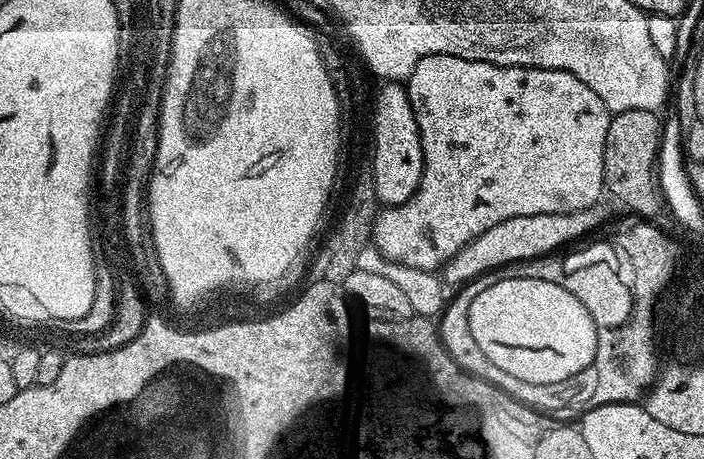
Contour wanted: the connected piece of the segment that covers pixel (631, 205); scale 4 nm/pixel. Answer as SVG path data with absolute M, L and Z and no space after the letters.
M626 110L625 112L618 112L612 116L612 121L610 122L610 126L606 130L606 150L604 151L604 186L605 189L610 193L612 192L612 196L616 200L621 200L622 203L625 204L626 207L629 208L629 213L635 214L640 218L656 218L652 216L656 216L660 211L664 212L665 198L660 188L660 176L657 172L657 160L660 156L660 141L663 138L663 130L661 128L662 120L659 115L655 112L651 112L650 110Z

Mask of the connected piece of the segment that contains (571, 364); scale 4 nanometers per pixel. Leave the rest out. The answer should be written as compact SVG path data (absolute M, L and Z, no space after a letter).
M506 278L502 282L494 282L494 286L486 286L482 294L470 302L468 311L470 334L474 334L474 342L498 366L498 370L506 370L506 374L514 374L514 378L522 378L524 384L553 384L579 377L596 363L596 327L594 318L570 294L570 290L562 290L554 282L546 282L538 278Z

